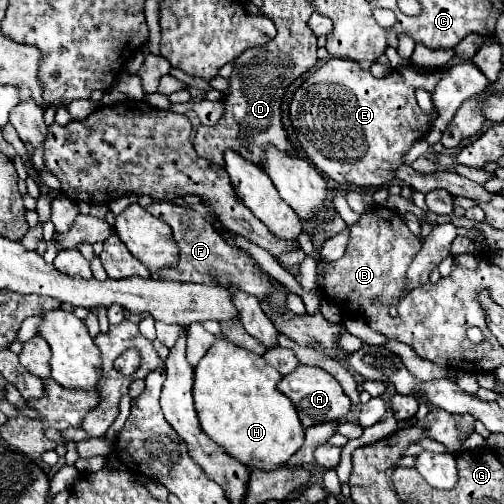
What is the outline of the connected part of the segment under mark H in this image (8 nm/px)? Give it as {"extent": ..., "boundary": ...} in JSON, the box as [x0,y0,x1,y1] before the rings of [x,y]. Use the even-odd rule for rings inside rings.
{"extent":[193,339,303,469],"boundary":[[[217,339],[195,367],[193,399],[201,429],[229,455],[247,467],[277,469],[303,443],[303,425],[293,403],[277,387],[281,375],[263,355],[251,353],[229,339]]]}

